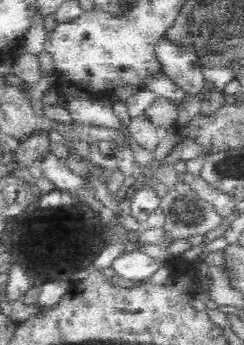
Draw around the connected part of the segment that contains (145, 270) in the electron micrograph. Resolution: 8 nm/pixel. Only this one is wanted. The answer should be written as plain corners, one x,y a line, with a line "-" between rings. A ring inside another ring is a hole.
141,250
132,252
123,252
112,263
111,268
115,271
115,275
123,277
127,280
141,282
148,280
156,273
162,265
166,265
166,261
159,262
145,254

